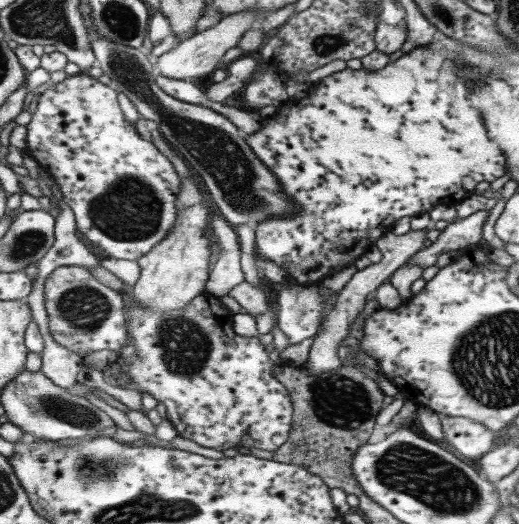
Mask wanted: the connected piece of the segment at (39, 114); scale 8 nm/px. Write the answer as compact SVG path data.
M86 74L67 76L59 84L50 83L50 87L39 94L38 101L36 101L36 109L32 112L28 124L25 125L25 148L37 164L56 181L62 195L62 200L69 206L68 208L72 212L76 230L85 236L91 244L97 246L97 248L101 248L106 256L111 256L118 260L136 261L137 258L146 254L173 229L174 217L176 217L174 200L176 200L176 194L180 190L180 177L172 168L170 161L151 142L143 140L136 133L133 123L124 119L120 107L118 107L118 103L116 102L116 94L117 91L113 88L100 84L98 80L88 77Z

